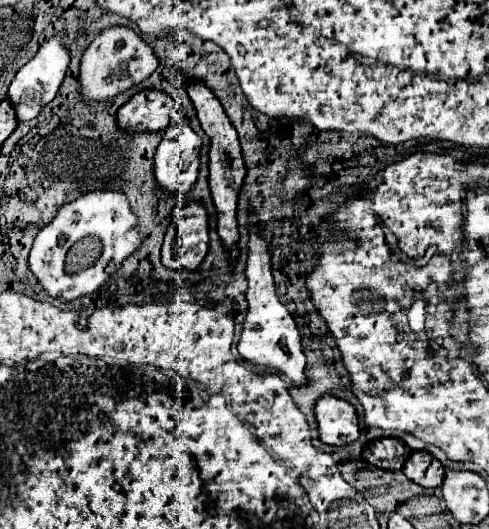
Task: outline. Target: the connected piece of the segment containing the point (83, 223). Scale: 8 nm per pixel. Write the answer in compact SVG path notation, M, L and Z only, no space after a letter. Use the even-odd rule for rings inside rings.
M96 190L96 192L88 192L88 194L80 194L80 198L76 198L76 200L72 200L72 202L70 202L70 204L64 204L64 206L62 206L62 208L60 208L60 210L58 210L58 212L56 212L56 218L54 218L54 220L52 220L52 222L50 222L50 224L48 224L48 226L44 226L44 228L42 228L42 230L40 230L40 232L38 232L38 236L36 236L36 240L34 240L34 246L32 246L32 252L30 252L30 258L28 258L28 260L30 260L30 270L32 270L32 272L34 272L34 276L36 276L36 278L38 278L38 282L40 282L40 284L42 284L42 288L44 288L44 290L46 290L46 292L48 292L48 294L50 294L50 296L54 296L54 298L60 298L60 300L64 300L64 302L70 302L70 300L74 300L74 298L80 298L80 296L84 296L84 294L92 294L92 292L94 292L94 290L98 290L98 288L100 288L100 286L102 286L102 282L104 282L104 280L106 280L106 278L108 278L108 276L110 276L110 274L114 274L114 272L116 272L116 270L118 270L118 268L120 268L120 266L122 266L122 262L124 262L124 260L126 260L126 258L128 258L128 256L132 256L132 254L134 254L134 252L136 252L136 250L138 250L138 248L140 248L140 244L142 244L142 236L140 236L140 228L138 228L138 218L136 218L136 216L134 216L134 212L132 212L132 208L130 208L130 204L128 204L128 198L126 198L126 196L124 196L124 194L120 194L120 192L112 192L112 190ZM94 236L98 236L98 238L100 238L100 240L102 240L102 246L104 246L104 250L102 250L102 248L100 248L100 244L94 244Z

